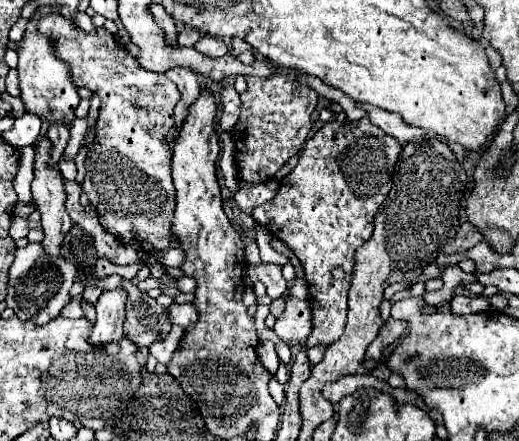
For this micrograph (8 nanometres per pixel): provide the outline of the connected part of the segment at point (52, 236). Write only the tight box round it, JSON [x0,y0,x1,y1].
[31,139,71,259]

